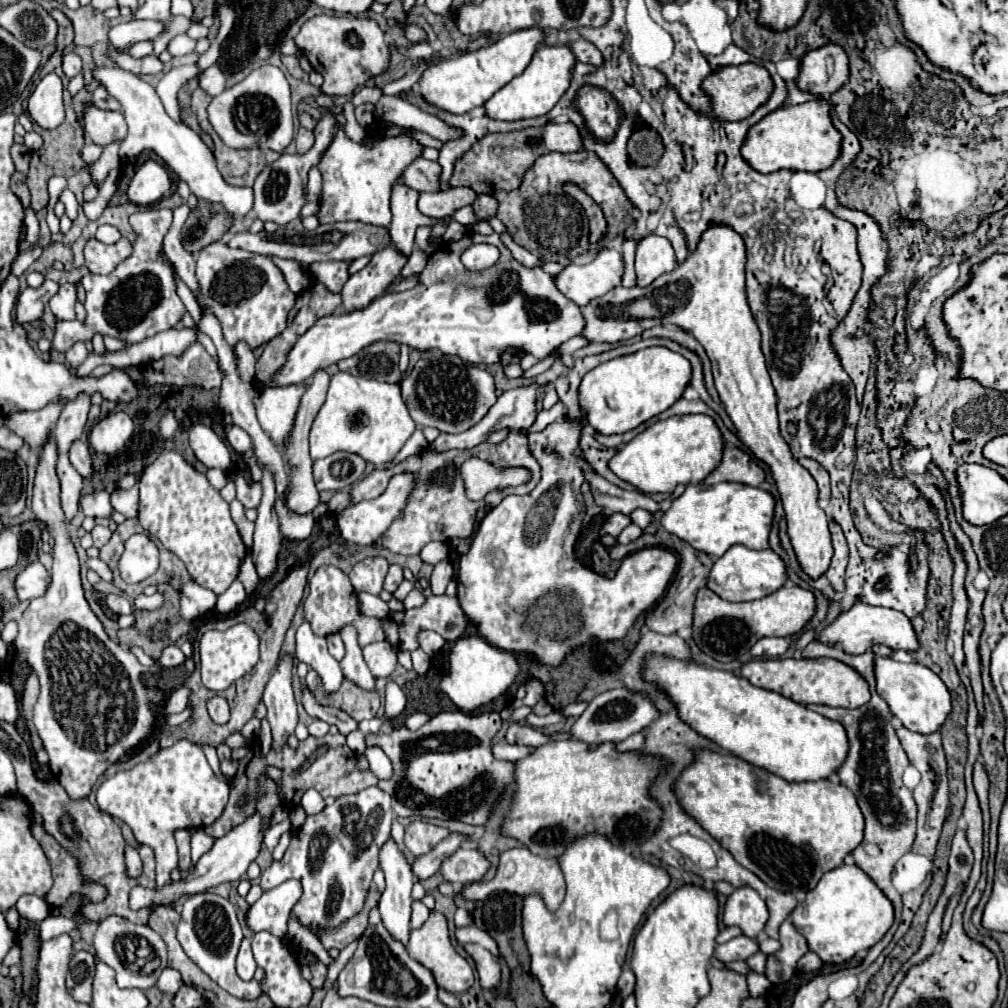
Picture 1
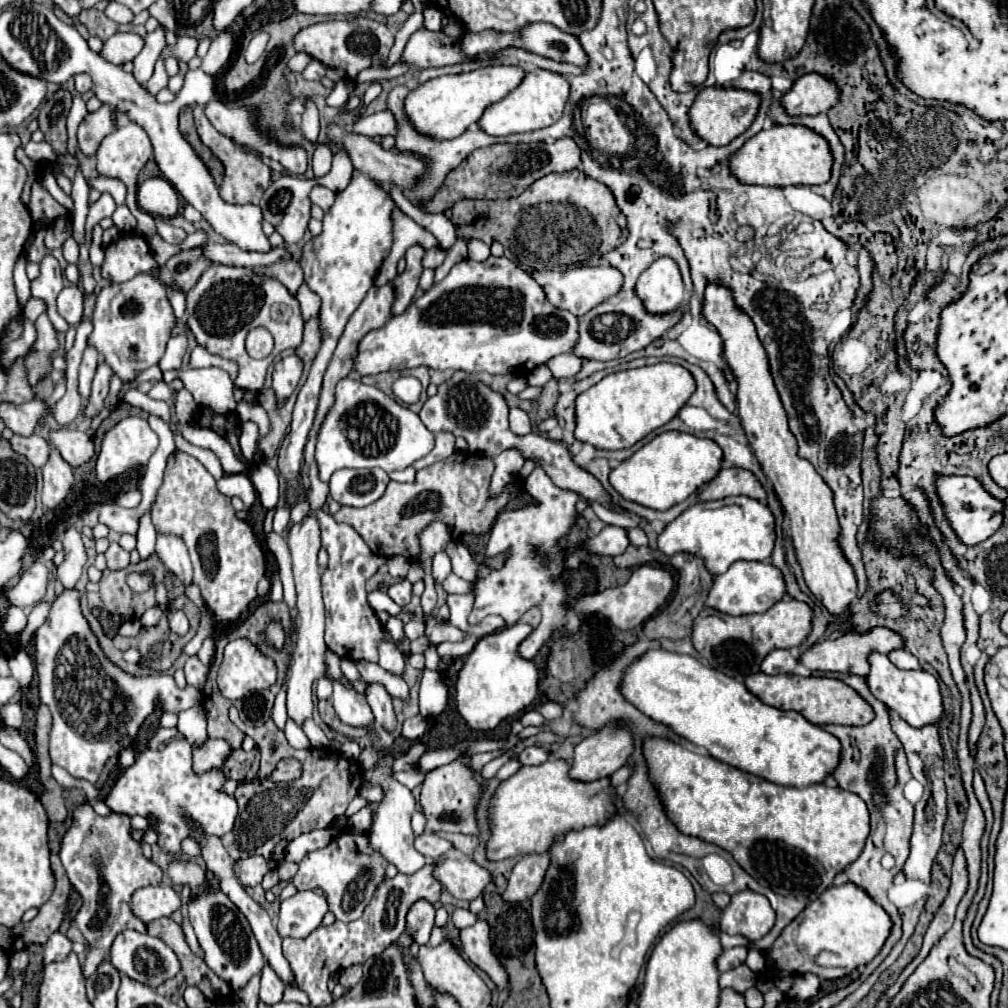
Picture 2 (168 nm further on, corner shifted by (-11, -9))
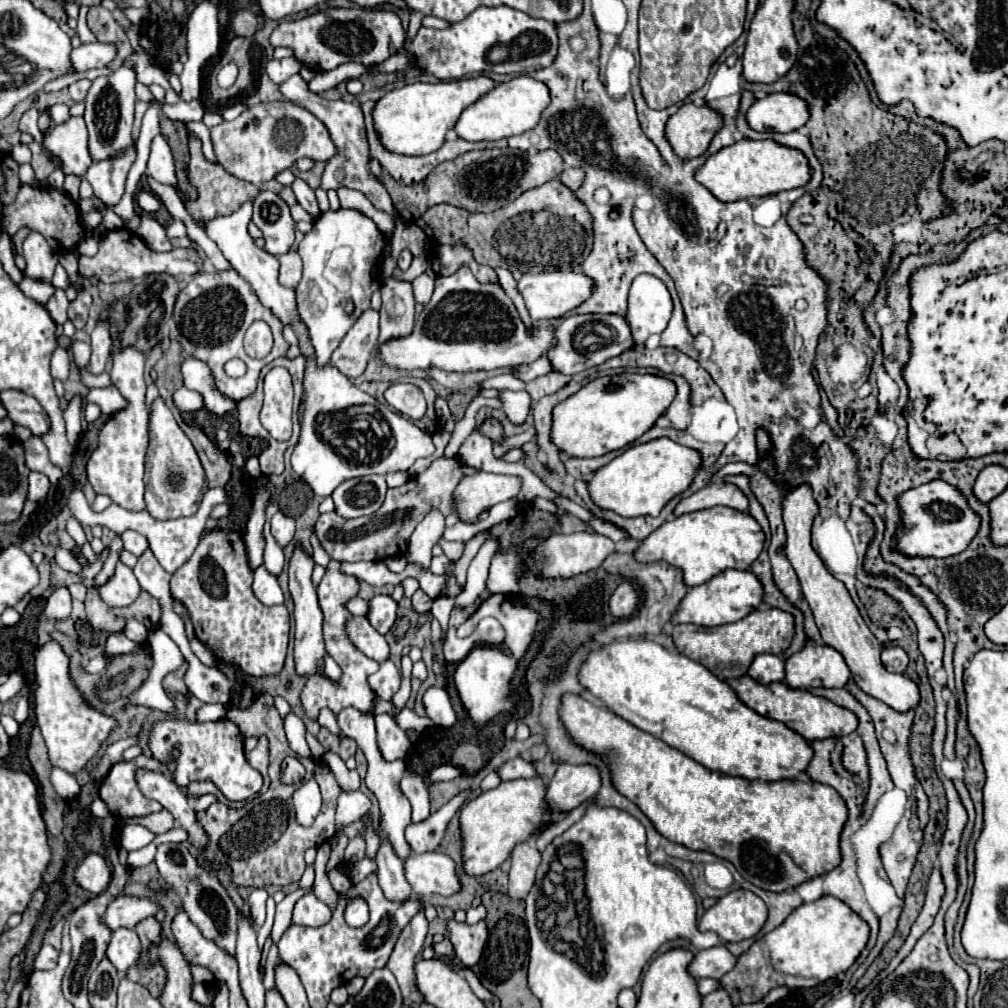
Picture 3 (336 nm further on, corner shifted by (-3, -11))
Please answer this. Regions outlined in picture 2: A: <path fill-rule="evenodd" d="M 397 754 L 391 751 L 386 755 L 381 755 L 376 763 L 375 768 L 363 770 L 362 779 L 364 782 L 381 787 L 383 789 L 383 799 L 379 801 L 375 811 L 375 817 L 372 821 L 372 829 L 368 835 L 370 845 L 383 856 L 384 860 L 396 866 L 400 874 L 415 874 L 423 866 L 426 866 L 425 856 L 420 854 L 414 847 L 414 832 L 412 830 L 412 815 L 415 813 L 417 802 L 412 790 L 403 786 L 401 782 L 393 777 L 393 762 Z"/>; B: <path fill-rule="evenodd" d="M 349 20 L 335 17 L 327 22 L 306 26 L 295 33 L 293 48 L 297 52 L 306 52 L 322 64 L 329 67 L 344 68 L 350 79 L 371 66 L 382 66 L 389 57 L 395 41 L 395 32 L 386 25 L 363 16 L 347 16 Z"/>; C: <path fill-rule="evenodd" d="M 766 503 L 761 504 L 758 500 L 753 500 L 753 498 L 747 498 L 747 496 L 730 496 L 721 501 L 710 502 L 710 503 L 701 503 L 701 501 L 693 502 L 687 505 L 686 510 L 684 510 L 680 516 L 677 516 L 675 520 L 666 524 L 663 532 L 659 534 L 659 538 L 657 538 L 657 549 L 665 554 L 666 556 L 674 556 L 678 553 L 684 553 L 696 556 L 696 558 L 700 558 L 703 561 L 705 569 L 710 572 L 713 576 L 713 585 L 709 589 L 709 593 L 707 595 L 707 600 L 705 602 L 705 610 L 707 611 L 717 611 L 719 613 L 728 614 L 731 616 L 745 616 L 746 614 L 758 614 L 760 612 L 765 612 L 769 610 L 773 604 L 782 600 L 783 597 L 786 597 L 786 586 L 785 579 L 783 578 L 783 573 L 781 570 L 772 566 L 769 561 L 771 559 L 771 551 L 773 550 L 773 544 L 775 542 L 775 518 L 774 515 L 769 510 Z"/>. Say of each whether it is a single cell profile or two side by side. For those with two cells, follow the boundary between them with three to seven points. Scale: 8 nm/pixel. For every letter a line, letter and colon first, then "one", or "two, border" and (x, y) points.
A: one
B: one
C: two, border (768, 562), (739, 559), (725, 571), (713, 577)

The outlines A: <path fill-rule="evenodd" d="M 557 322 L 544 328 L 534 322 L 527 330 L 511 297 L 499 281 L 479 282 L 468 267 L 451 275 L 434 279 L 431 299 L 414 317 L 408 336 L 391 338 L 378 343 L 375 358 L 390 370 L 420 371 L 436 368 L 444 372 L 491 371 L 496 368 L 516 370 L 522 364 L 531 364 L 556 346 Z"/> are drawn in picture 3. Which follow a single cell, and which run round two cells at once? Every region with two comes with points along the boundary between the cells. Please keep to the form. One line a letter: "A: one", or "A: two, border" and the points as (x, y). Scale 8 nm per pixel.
A: one

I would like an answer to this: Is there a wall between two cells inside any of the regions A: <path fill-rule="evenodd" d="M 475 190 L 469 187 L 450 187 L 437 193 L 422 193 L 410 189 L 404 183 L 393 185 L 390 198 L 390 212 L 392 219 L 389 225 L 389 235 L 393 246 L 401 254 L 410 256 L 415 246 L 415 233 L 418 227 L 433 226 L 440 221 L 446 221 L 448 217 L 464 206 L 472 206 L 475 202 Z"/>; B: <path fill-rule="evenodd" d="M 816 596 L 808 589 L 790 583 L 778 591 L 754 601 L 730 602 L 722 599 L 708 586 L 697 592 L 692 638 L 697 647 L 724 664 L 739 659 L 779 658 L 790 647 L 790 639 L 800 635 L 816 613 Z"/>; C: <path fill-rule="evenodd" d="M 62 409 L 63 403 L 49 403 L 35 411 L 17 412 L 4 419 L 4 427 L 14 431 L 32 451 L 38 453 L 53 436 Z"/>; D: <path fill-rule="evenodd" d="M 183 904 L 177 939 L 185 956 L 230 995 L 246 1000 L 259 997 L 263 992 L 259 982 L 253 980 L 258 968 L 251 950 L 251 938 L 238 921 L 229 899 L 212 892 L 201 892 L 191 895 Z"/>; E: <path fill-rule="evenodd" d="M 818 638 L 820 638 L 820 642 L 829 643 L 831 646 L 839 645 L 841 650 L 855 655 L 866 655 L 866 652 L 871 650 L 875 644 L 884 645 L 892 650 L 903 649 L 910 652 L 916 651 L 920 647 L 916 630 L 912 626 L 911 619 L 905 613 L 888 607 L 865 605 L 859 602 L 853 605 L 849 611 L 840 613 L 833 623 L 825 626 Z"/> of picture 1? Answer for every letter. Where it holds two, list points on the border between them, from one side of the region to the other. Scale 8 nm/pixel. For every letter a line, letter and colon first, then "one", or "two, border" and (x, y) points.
A: two, border (421, 194), (416, 201), (416, 206), (424, 214), (440, 220)
B: two, border (789, 639), (783, 636), (762, 636), (749, 649), (748, 653), (750, 656)
C: one
D: two, border (246, 935), (240, 940), (234, 958), (234, 967), (235, 972), (241, 978), (252, 980)
E: one

